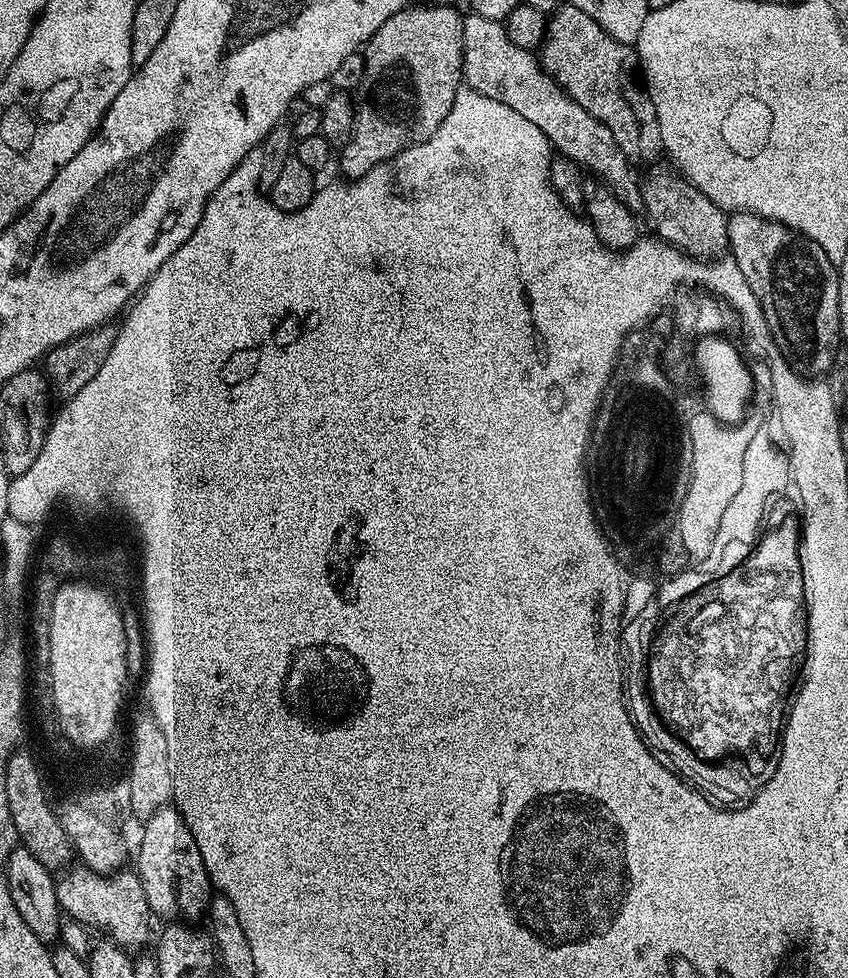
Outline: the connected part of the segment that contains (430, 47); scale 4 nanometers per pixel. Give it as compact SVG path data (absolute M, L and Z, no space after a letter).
M420 4L417 8L415 8L415 6L409 6L398 14L394 14L394 18L382 22L382 26L375 32L372 39L363 45L364 77L360 79L358 94L360 94L360 100L364 105L359 105L359 107L356 108L356 121L352 124L352 137L350 137L347 144L343 145L341 152L344 153L342 153L341 156L339 153L338 156L338 164L340 160L340 168L345 172L345 177L347 177L348 180L356 180L359 176L367 174L376 164L381 164L390 158L394 158L400 152L404 152L414 144L424 143L424 141L429 140L434 134L434 130L438 130L438 126L442 126L442 118L446 118L446 114L450 114L450 106L454 106L456 92L462 87L461 68L463 66L464 52L463 24L464 16L461 15L461 13L456 13L448 4Z

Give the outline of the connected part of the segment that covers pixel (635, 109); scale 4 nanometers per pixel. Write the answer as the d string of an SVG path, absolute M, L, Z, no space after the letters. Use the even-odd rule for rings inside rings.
M568 2L547 21L538 56L544 71L564 88L564 92L610 128L633 165L648 164L662 156L664 143L656 111L638 79L638 57L633 45L610 38L590 14Z

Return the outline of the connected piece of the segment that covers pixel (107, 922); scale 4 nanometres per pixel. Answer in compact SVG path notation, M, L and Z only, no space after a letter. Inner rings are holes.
M85 866L77 867L61 871L56 880L56 897L61 913L89 929L97 928L100 934L125 950L142 947L148 935L150 940L153 932L148 925L150 909L146 902L146 890L142 890L140 878L135 871L117 870L111 875L104 875Z

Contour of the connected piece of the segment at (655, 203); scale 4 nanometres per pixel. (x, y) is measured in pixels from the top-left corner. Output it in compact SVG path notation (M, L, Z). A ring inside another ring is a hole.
M679 171L656 172L648 181L643 181L642 208L648 211L652 224L656 227L655 235L672 247L680 249L681 252L693 258L716 258L721 255L720 251L728 248L728 216L723 208L719 208L702 190L695 188L689 180L685 180Z

